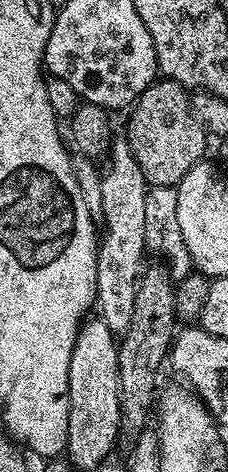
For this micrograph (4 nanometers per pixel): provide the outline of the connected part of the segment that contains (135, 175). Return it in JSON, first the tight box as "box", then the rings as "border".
{"box":[96,140,148,336],"border":[[[125,140],[111,141],[106,170],[101,171],[100,201],[104,204],[98,243],[98,271],[96,272],[97,313],[115,336],[128,332],[132,324],[132,308],[136,304],[138,279],[144,270],[142,256],[147,255],[144,206],[148,191],[146,178],[132,156],[132,148]]]}

